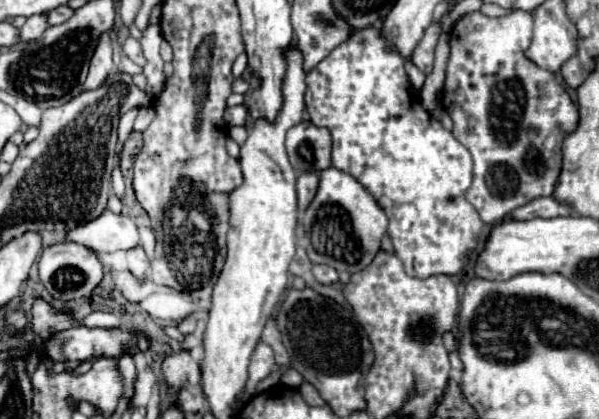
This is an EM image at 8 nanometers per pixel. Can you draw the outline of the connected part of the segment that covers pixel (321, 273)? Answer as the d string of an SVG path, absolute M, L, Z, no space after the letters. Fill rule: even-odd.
M313 265L313 275L315 275L315 279L317 279L319 283L325 283L325 285L335 283L335 281L339 279L337 269L333 269L333 267L329 267L329 265Z

